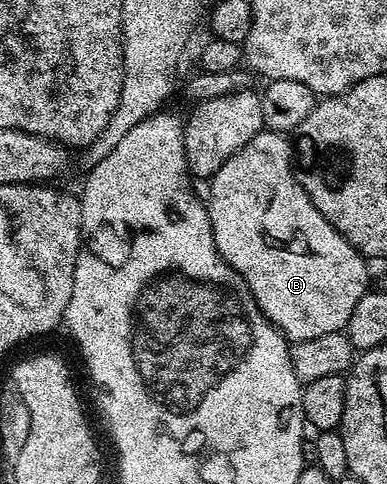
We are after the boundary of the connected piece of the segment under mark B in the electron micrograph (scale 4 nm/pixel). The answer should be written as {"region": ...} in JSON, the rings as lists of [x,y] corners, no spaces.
{"region":[[[262,130],[254,138],[250,138],[250,142],[246,146],[242,146],[242,150],[238,150],[238,154],[234,154],[222,164],[220,169],[211,176],[210,184],[212,184],[212,189],[209,190],[208,196],[206,195],[206,207],[212,233],[214,234],[214,246],[221,258],[248,284],[248,289],[252,291],[252,296],[256,299],[256,305],[263,310],[264,317],[273,326],[279,328],[280,333],[292,342],[322,338],[322,334],[347,329],[350,314],[354,314],[354,306],[358,306],[358,302],[370,288],[368,268],[364,265],[367,263],[359,250],[342,234],[338,234],[334,230],[334,226],[330,226],[330,222],[326,222],[326,218],[322,218],[322,214],[314,206],[314,202],[310,202],[306,190],[300,184],[297,169],[294,167],[293,141],[285,133]]]}

